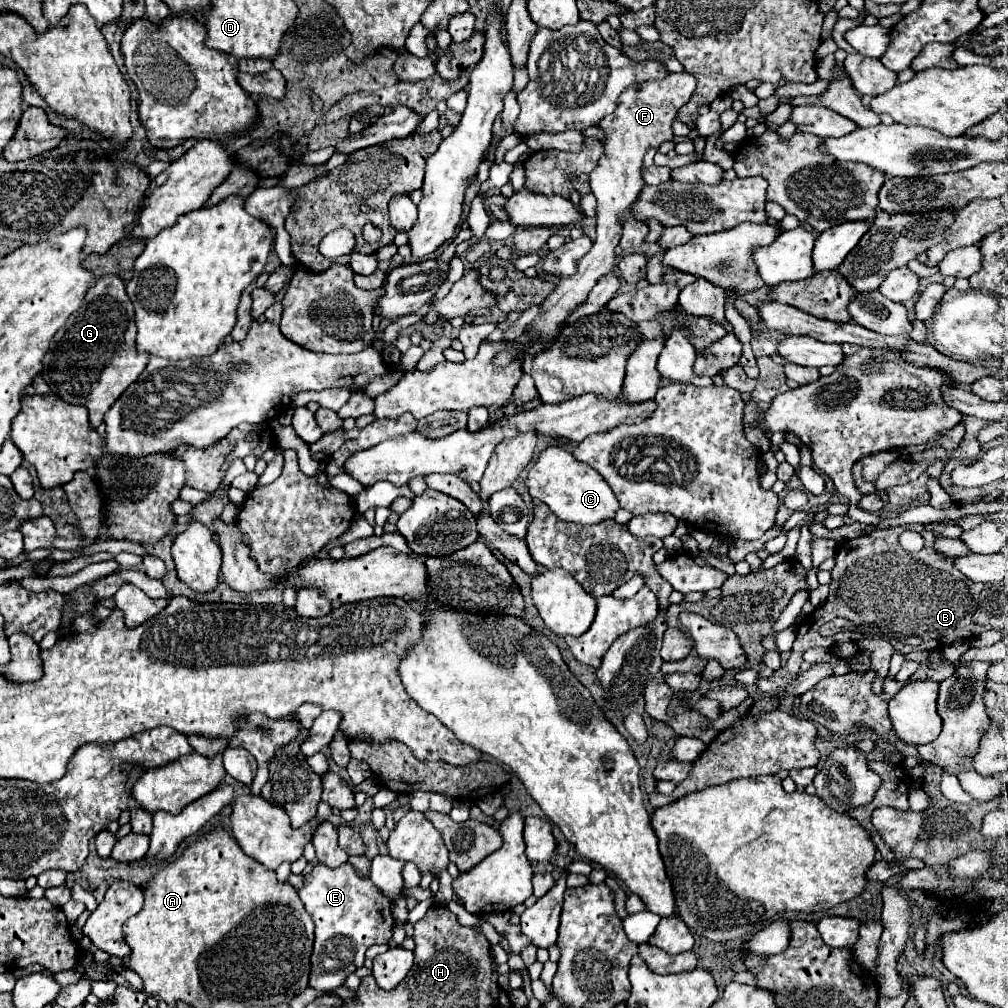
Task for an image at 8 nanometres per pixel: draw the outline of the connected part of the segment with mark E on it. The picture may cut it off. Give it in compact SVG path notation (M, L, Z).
M349 863L329 869L315 865L305 885L299 889L307 913L315 923L315 949L311 955L309 987L315 991L333 991L341 987L347 975L363 967L365 951L371 945L383 945L391 939L393 915L391 901L369 879L357 877Z

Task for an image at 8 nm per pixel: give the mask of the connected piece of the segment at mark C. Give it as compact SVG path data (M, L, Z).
M547 447L539 455L537 463L533 463L533 467L527 473L525 485L533 499L543 501L551 509L551 513L555 513L563 521L593 525L605 519L613 519L619 509L617 497L611 491L609 483L601 479L601 475L597 475L593 467L577 461L571 453L567 453L561 447Z

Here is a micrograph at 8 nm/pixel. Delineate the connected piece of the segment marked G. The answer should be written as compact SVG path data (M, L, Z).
M117 275L99 277L85 293L85 303L67 319L61 335L53 337L43 359L45 371L41 377L51 387L51 393L67 403L87 407L93 429L101 425L105 411L109 411L125 387L129 387L149 363L149 355L137 353L135 349L137 327L133 315L125 283Z

